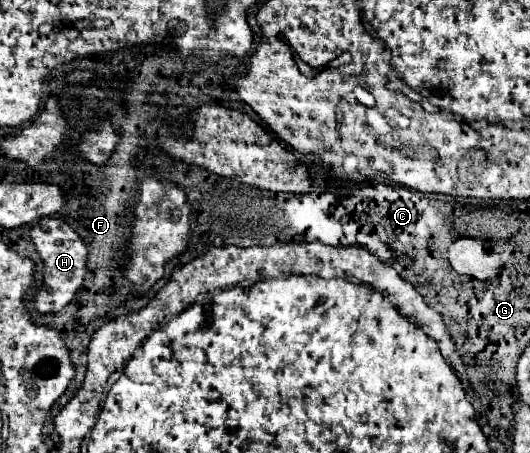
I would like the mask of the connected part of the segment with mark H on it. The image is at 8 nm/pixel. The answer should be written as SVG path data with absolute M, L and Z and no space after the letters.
M40 218L32 230L30 230L30 240L36 246L36 252L40 254L44 262L42 270L42 286L34 294L34 310L38 314L54 314L60 312L76 294L80 288L84 276L86 276L86 244L82 238L62 220L58 218Z

